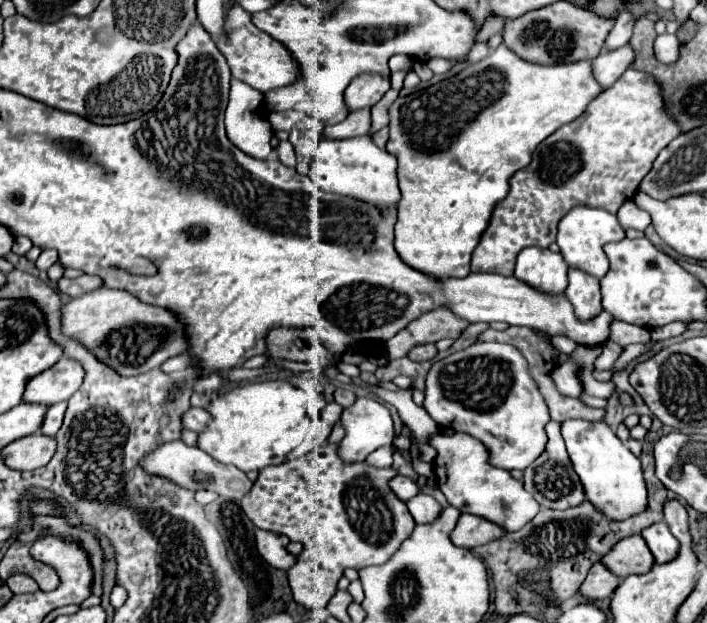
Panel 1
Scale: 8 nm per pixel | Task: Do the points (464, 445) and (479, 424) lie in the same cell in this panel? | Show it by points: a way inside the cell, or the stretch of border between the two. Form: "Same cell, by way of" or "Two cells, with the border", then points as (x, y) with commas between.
Two cells, with the border (451, 432), (468, 434), (480, 440), (485, 445), (486, 451), (489, 451), (489, 464), (492, 464), (495, 468), (502, 468), (510, 472)

